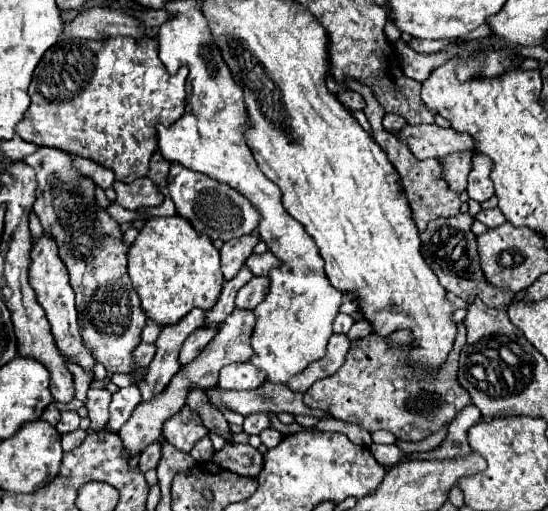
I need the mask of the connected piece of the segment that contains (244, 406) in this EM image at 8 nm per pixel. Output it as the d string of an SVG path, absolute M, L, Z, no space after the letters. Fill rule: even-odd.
M264 382L260 388L248 392L210 388L208 396L210 402L216 404L220 410L230 408L240 412L242 416L248 416L252 412L274 412L274 414L290 412L290 414L314 416L314 410L304 406L303 395L288 390L286 384Z

